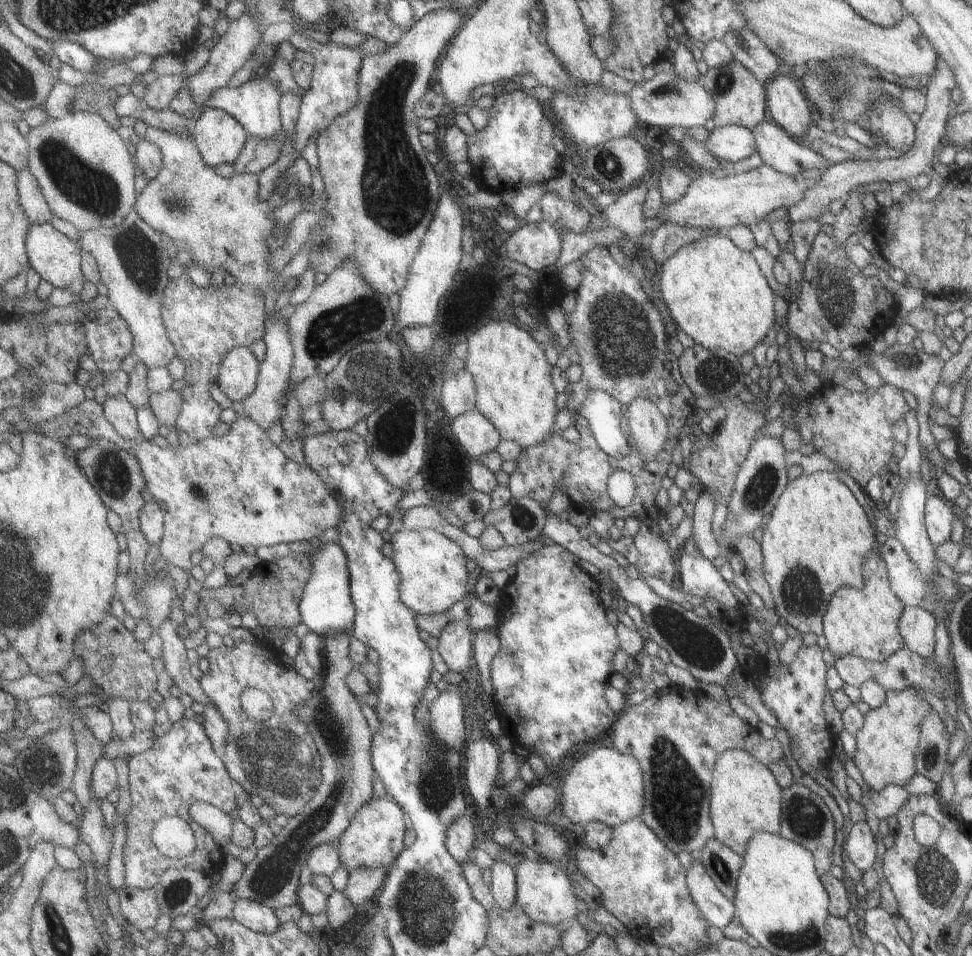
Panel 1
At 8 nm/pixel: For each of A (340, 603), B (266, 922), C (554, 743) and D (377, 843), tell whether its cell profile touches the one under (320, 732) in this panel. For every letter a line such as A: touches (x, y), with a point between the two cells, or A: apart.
A: touches (329, 634)
B: touches (259, 902)
C: apart
D: touches (354, 817)

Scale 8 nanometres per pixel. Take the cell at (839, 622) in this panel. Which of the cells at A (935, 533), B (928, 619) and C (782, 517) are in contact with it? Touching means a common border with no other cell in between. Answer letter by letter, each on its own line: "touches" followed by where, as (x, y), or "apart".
A: apart
B: touches (897, 627)
C: touches (845, 586)

